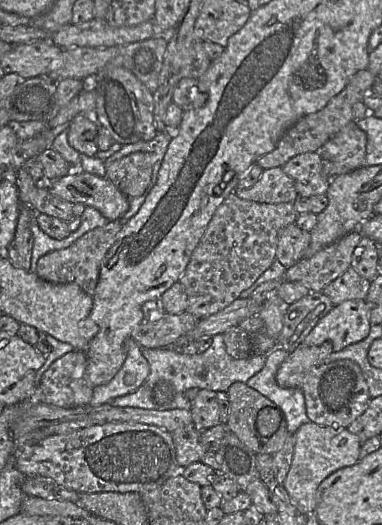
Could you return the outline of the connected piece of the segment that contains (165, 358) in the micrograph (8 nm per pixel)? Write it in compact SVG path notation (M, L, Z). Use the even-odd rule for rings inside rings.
M216 334L212 337L210 348L203 353L184 354L177 348L142 348L141 352L149 363L150 373L144 384L135 392L117 397L111 401L111 405L123 408L141 408L148 410L191 409L191 401L185 397L184 392L191 388L207 389L215 392L227 392L234 382L246 383L252 376L258 373L265 364L266 355L252 353L244 359L234 359L226 351L224 335ZM215 354L214 363L209 363L209 356ZM159 381L170 383L174 389L173 400L166 405L158 405L153 399L153 387Z

